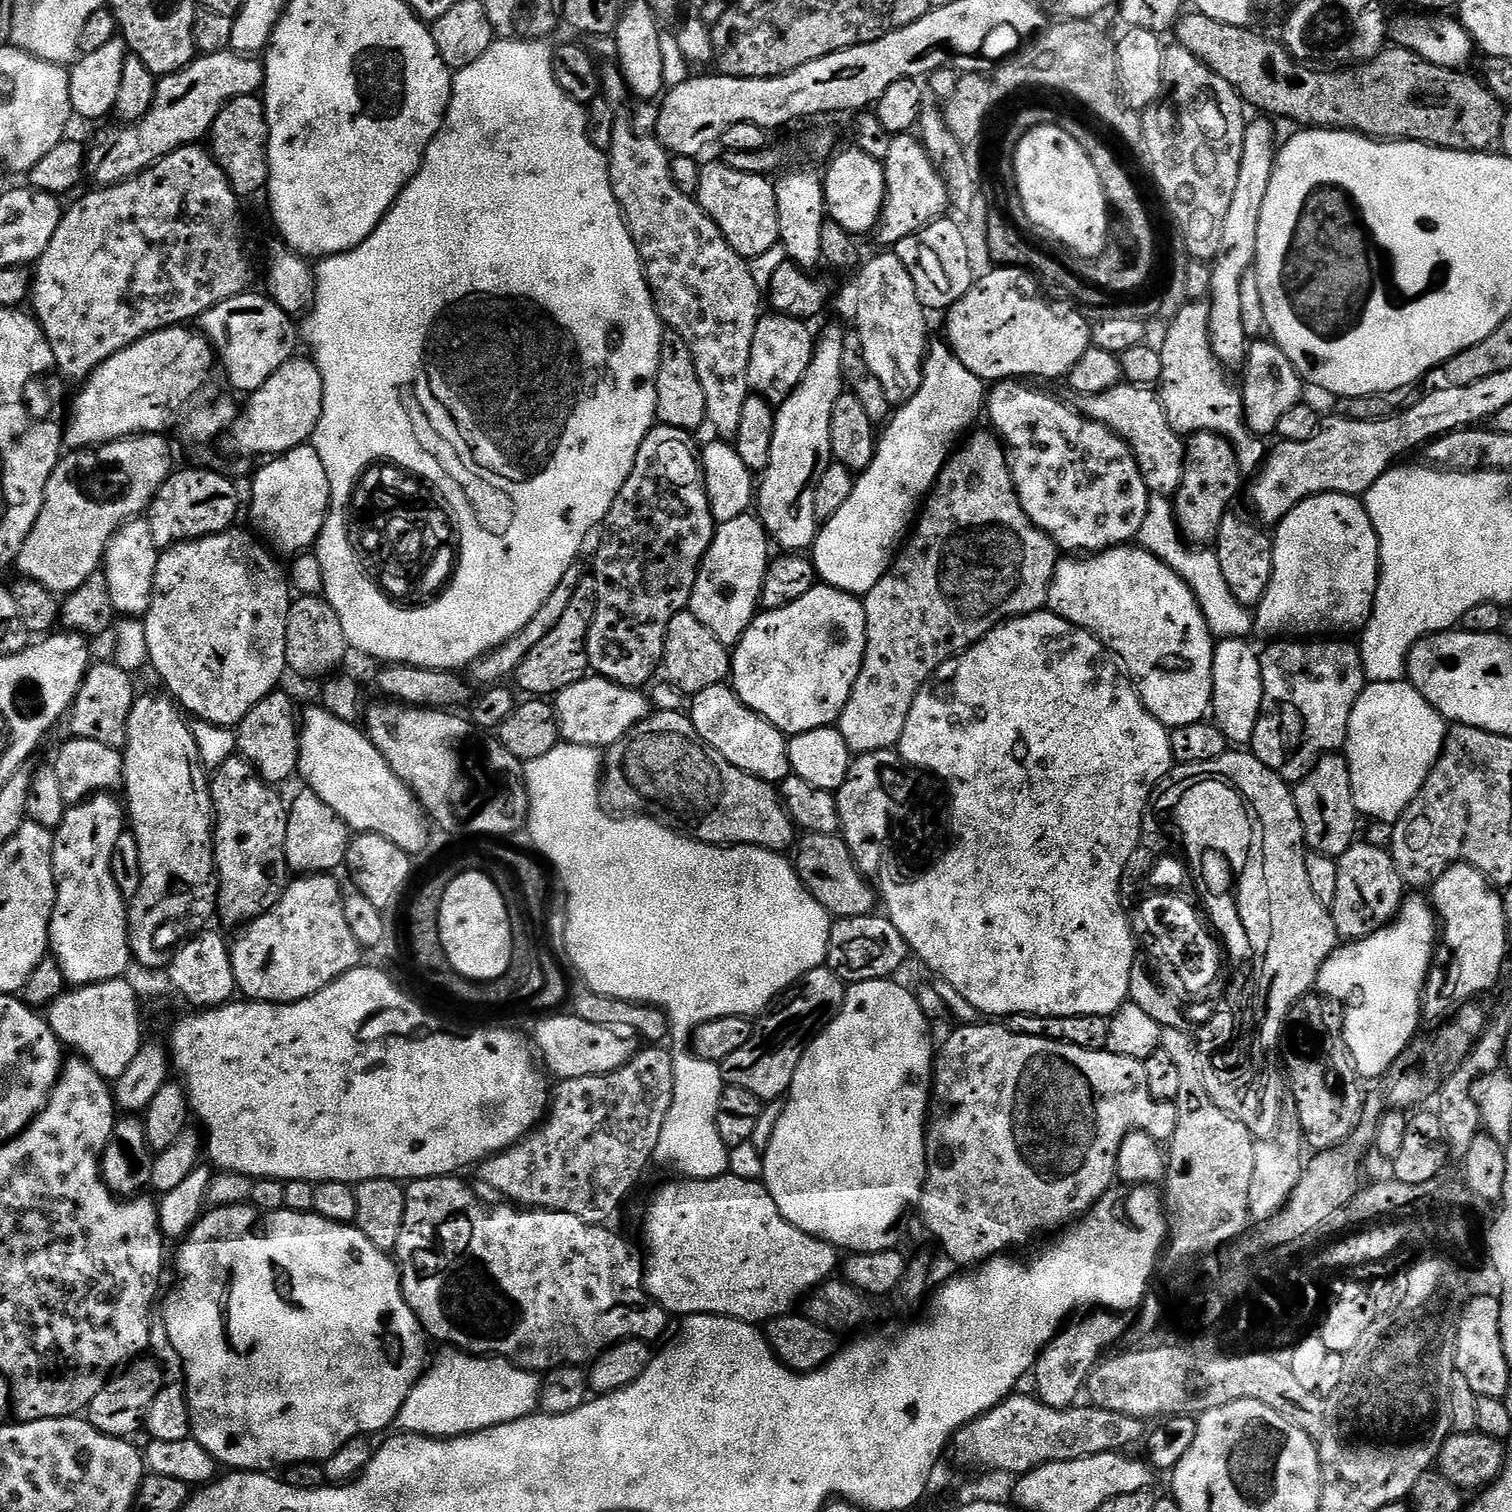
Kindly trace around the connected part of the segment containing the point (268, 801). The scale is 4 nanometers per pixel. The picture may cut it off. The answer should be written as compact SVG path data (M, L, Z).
M234 754L210 776L214 805L216 907L224 924L247 925L274 907L290 883L286 862L286 800L257 776L254 766Z

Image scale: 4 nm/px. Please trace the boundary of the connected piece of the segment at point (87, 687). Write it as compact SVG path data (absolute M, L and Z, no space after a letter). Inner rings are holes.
M93 663L84 675L78 694L72 700L70 715L66 720L66 725L72 731L69 733L78 740L102 742L102 746L123 749L126 722L137 695L138 689L132 685L126 669L116 664Z

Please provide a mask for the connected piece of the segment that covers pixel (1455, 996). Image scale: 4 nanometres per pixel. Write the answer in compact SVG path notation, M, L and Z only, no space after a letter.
M1455 864L1447 868L1442 878L1432 883L1430 903L1442 929L1442 944L1448 948L1440 946L1435 949L1432 966L1428 969L1428 979L1424 982L1422 1016L1425 1021L1440 1019L1443 1021L1451 1017L1456 1009L1475 1001L1483 992L1488 992L1495 986L1496 979L1504 968L1504 959L1508 956L1510 941L1506 938L1508 925L1505 922L1503 895L1497 891L1492 881L1474 866Z

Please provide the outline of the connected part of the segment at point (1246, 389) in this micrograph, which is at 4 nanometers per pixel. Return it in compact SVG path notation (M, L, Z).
M1256 338L1249 343L1248 359L1243 365L1243 372L1242 395L1246 422L1255 436L1271 437L1275 433L1278 421L1282 419L1282 414L1286 414L1290 406L1299 404L1305 399L1305 381L1290 362L1290 358L1286 358L1282 349L1268 338Z

